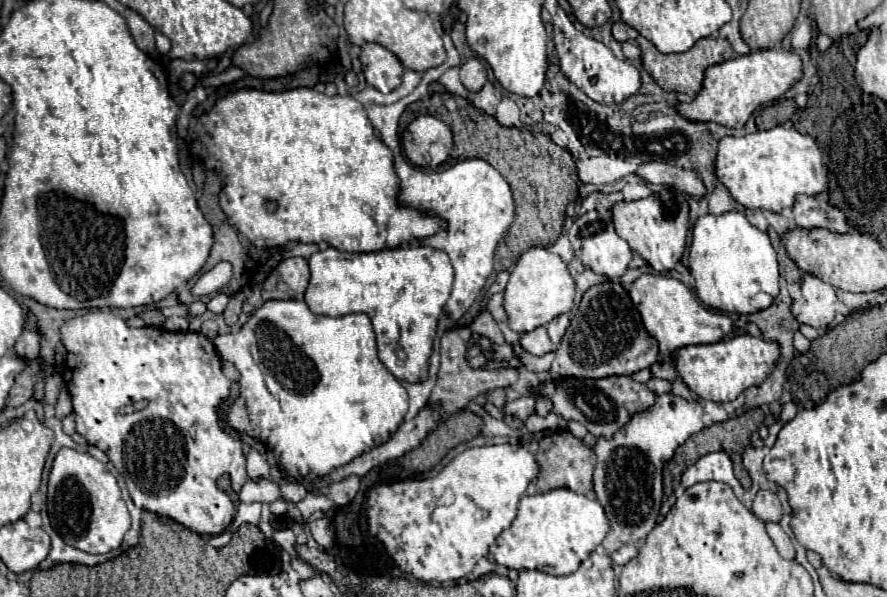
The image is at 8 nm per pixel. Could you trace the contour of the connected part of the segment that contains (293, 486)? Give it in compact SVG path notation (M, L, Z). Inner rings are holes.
M283 483L279 489L283 493L283 499L285 501L293 501L293 503L299 503L309 495L307 489L303 485L297 485L297 483Z

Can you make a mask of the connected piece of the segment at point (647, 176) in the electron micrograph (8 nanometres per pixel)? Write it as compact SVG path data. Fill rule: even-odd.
M645 163L637 169L637 175L641 179L645 179L647 183L655 183L655 185L667 185L673 187L677 191L689 193L693 197L705 197L707 189L699 177L699 173L695 169L683 169L683 167L675 167L669 163Z

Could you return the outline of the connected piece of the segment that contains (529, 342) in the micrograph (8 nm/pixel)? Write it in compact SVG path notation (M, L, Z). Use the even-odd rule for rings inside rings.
M537 327L535 331L529 331L529 333L523 333L521 339L519 339L519 345L531 353L531 355L545 355L545 353L551 353L555 351L555 345L551 343L549 335L547 335L547 329L545 327Z

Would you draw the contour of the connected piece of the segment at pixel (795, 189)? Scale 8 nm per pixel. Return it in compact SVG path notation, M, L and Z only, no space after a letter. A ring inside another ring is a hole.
M788 121L769 131L757 131L743 137L725 137L719 141L719 151L715 159L715 173L719 181L729 189L731 197L745 209L767 209L781 213L785 207L793 207L797 195L819 195L827 193L827 171L823 165L823 155L813 137L801 135Z

